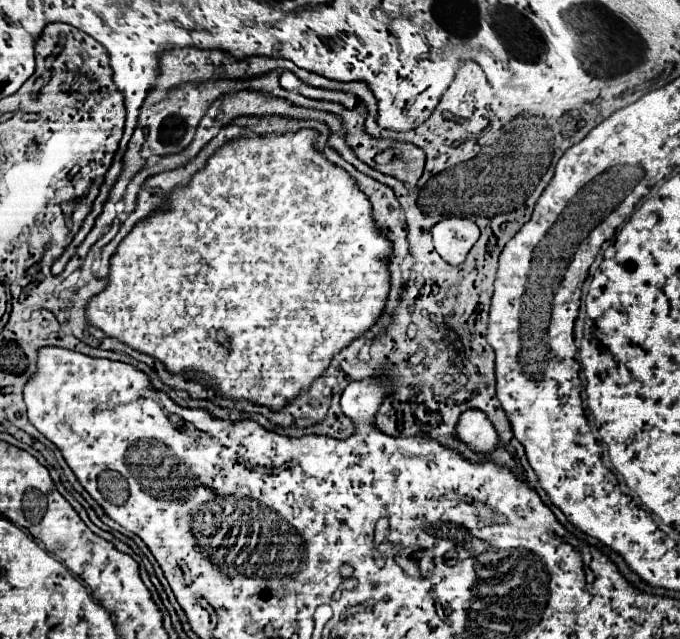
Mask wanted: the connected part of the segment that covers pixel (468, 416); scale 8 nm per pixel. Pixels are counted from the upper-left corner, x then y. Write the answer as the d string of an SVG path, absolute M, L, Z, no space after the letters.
M466 409L458 419L456 433L474 453L492 453L500 443L492 421L480 409Z

